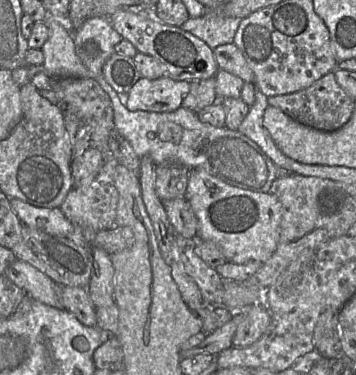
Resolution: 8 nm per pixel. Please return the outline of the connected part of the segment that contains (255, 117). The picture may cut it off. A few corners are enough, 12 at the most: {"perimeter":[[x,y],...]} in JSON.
{"perimeter":[[268,97],[255,101],[237,130],[254,141],[281,172],[296,163],[263,124]]}

